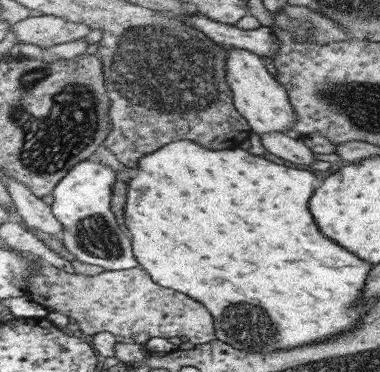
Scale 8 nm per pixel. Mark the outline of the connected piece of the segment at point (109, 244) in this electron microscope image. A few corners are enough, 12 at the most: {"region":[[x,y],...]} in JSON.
{"region":[[92,157],[52,194],[61,239],[83,263],[140,265],[111,211],[117,173]]}

